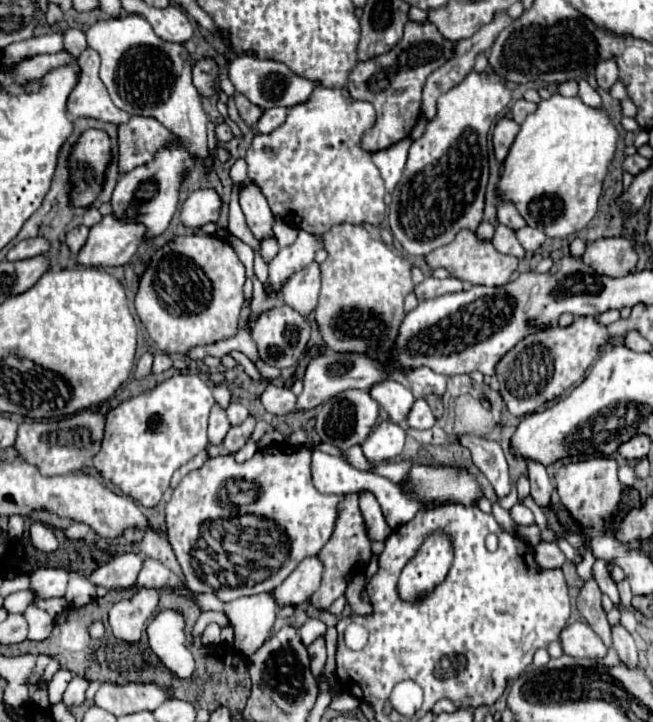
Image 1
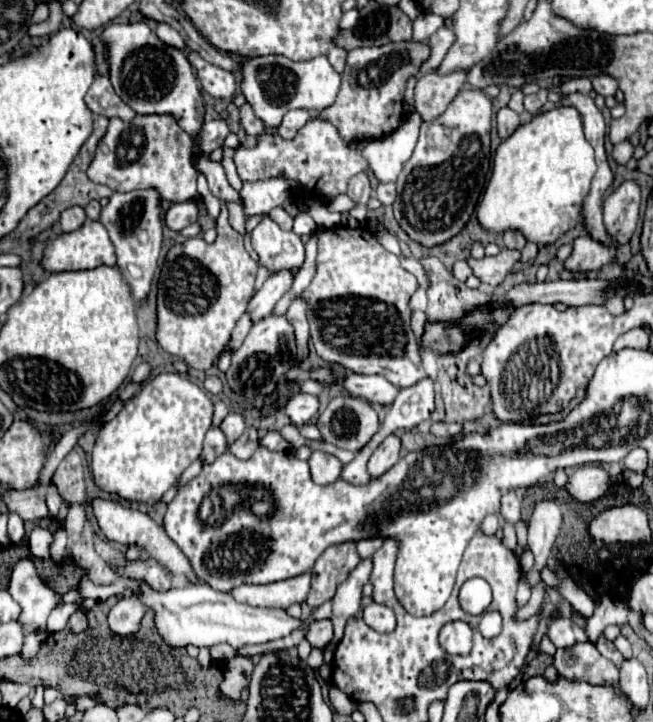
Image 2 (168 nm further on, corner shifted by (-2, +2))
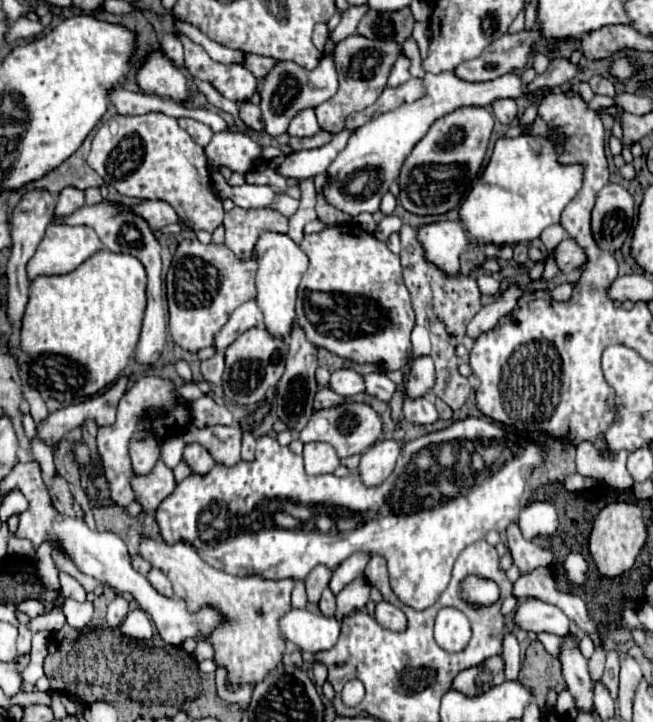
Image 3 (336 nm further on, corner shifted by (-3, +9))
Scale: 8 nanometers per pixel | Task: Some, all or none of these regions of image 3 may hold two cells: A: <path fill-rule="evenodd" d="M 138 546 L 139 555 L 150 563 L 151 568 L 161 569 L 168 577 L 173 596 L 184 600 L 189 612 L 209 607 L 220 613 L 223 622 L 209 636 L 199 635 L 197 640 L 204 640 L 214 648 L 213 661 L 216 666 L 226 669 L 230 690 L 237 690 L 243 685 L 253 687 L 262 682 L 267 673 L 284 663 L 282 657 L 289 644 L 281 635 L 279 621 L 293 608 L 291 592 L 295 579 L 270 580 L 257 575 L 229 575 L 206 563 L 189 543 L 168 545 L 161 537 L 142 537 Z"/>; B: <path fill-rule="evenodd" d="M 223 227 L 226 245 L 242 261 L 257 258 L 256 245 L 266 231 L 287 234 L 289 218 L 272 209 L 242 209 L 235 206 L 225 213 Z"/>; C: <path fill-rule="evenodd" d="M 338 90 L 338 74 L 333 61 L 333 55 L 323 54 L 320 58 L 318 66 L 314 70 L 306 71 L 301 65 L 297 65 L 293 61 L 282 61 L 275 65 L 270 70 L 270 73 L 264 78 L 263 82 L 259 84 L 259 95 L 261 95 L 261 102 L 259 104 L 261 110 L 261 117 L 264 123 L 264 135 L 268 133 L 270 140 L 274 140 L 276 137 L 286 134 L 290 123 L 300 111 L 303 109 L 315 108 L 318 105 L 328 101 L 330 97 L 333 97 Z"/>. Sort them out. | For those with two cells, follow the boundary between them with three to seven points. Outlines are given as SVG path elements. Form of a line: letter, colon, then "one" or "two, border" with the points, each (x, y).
A: one
B: one
C: one

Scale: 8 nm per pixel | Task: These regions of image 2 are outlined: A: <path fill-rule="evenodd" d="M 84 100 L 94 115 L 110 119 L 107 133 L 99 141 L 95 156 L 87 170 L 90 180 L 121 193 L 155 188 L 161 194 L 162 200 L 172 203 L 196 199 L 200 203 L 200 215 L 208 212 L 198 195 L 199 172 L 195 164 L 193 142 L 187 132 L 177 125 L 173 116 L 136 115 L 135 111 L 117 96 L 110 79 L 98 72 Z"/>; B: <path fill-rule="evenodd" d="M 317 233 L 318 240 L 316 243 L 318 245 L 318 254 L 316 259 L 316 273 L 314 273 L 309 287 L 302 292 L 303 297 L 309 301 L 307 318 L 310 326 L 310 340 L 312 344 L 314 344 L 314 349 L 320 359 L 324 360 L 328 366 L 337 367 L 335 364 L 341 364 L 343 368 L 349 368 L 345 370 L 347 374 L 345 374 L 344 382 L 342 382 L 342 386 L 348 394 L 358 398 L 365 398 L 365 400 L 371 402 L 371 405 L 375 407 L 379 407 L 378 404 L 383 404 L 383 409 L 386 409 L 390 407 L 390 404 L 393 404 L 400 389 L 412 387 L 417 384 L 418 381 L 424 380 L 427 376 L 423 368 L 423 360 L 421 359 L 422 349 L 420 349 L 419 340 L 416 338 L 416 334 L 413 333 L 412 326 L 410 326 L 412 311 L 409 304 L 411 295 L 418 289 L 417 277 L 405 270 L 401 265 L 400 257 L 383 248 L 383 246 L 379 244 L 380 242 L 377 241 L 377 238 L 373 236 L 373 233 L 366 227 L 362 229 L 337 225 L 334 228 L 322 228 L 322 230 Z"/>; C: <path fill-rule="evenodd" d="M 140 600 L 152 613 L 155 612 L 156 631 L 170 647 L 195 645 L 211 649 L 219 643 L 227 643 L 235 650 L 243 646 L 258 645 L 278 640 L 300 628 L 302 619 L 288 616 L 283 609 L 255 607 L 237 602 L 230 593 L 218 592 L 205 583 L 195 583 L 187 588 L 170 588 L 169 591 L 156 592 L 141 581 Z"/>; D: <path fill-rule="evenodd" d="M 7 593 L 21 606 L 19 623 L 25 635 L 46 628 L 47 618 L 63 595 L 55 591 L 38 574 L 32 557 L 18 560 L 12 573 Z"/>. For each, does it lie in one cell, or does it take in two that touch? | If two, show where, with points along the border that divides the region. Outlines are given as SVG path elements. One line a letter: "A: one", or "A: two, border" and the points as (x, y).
A: two, border (136, 115), (129, 120), (120, 117), (112, 117), (110, 119)
B: two, border (347, 372), (382, 375), (399, 389)
C: one
D: one

